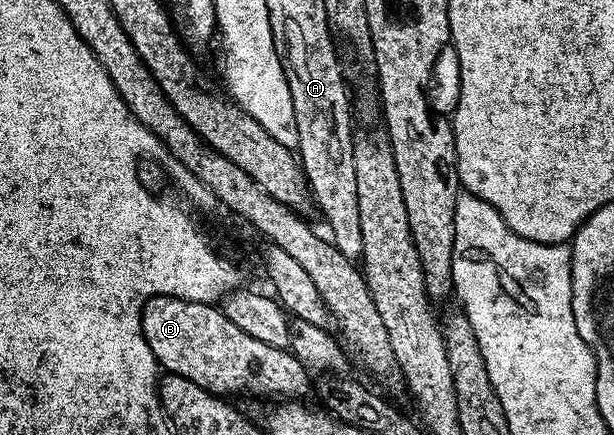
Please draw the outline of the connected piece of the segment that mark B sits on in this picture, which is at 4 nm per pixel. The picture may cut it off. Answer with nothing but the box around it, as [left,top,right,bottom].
[142,296,312,400]

